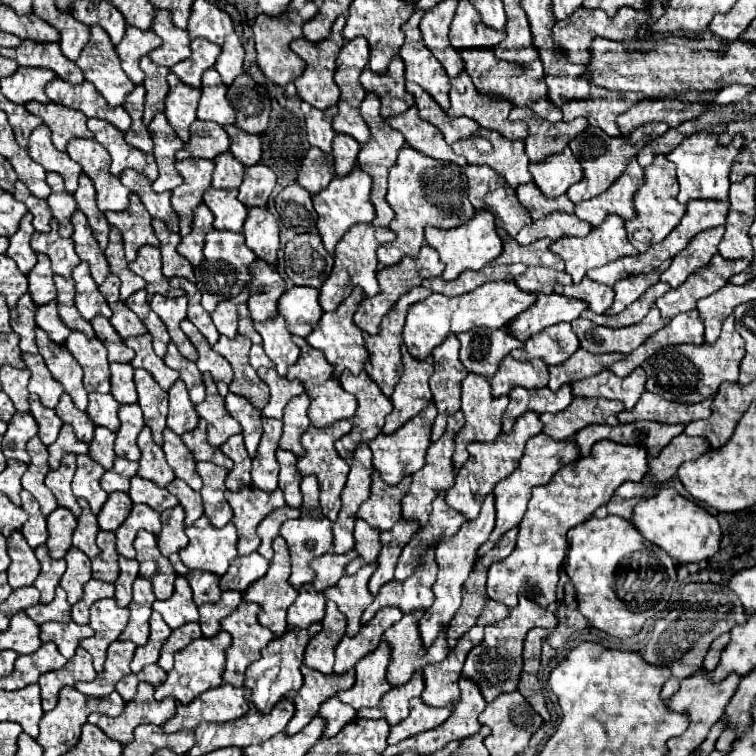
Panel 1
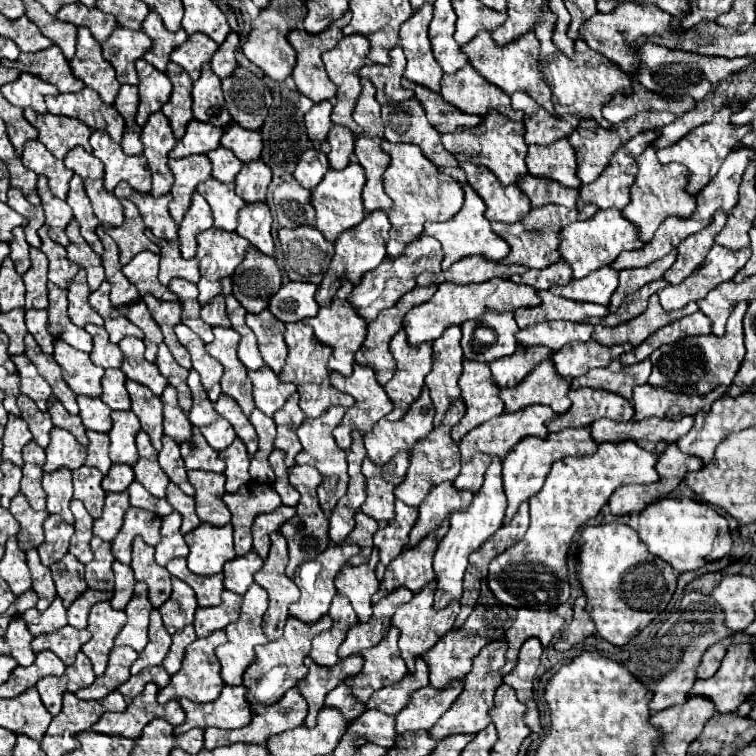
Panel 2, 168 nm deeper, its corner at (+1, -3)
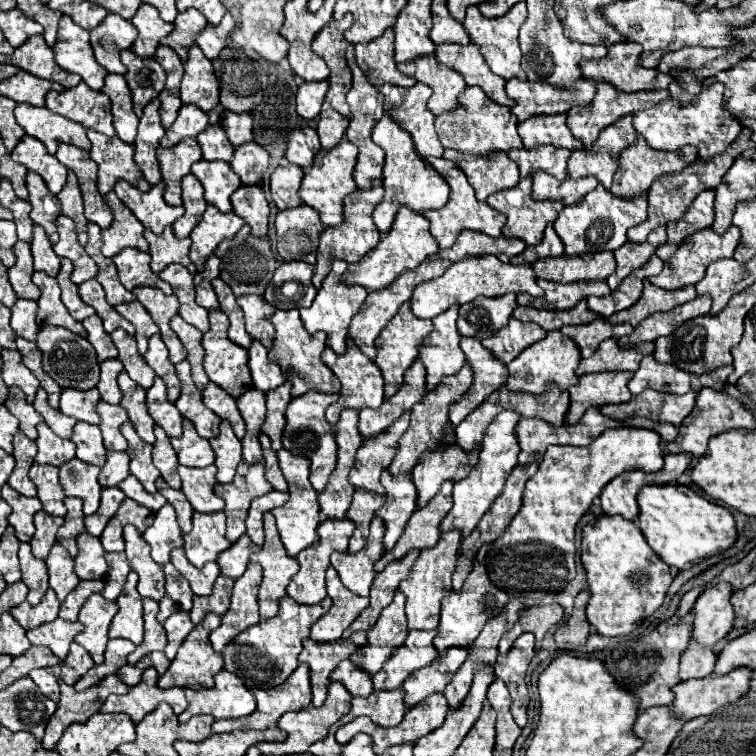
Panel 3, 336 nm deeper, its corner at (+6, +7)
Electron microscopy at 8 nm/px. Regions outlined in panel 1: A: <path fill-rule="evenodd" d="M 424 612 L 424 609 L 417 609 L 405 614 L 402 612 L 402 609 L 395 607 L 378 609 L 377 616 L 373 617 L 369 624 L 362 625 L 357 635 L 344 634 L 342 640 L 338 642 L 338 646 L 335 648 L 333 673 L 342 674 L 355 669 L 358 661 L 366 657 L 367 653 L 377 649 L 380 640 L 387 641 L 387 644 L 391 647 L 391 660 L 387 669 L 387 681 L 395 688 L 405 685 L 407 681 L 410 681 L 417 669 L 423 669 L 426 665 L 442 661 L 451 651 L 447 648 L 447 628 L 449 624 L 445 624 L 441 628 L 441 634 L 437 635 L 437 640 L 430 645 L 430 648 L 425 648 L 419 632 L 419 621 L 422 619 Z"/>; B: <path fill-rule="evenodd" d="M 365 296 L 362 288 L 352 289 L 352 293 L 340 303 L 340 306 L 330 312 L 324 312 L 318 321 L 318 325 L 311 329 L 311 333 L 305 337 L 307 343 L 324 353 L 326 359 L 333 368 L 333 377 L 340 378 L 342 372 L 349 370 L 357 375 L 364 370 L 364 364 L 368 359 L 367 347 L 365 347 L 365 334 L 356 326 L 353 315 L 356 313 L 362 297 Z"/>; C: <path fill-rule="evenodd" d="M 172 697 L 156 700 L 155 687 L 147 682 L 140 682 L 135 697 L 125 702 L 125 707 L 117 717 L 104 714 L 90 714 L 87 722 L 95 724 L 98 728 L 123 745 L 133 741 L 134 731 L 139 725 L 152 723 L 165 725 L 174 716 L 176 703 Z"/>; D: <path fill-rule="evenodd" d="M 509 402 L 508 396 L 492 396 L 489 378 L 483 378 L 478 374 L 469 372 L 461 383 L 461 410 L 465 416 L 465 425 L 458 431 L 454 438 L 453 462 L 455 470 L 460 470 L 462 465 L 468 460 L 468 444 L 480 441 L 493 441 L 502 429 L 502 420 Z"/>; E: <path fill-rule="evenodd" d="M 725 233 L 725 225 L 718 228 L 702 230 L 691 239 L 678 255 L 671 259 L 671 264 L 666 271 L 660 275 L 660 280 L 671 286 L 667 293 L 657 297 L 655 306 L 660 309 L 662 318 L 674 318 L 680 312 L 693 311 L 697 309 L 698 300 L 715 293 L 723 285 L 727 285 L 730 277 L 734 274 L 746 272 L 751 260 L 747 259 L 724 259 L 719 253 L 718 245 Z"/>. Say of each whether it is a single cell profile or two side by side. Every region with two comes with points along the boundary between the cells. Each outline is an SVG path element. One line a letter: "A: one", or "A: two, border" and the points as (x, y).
A: two, border (404, 613), (383, 633), (383, 639)
B: one
C: one
D: one
E: two, border (718, 251), (704, 266), (692, 272), (679, 286), (671, 288)

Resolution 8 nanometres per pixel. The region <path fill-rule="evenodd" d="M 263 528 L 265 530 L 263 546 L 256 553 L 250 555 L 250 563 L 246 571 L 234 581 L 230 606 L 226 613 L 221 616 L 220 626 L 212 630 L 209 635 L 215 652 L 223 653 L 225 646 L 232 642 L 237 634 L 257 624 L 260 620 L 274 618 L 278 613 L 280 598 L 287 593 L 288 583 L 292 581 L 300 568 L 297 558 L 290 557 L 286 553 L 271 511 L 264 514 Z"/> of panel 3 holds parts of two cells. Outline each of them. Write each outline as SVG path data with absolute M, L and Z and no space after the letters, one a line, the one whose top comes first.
M271 511L264 514L263 528L264 544L260 550L250 555L250 562L260 564L263 569L257 599L261 620L269 620L278 613L279 600L287 593L286 587L298 572L300 565L297 558L286 553Z
M250 562L244 574L234 581L230 606L221 616L220 626L209 635L215 652L223 653L237 634L260 622L257 597L262 577L262 566Z

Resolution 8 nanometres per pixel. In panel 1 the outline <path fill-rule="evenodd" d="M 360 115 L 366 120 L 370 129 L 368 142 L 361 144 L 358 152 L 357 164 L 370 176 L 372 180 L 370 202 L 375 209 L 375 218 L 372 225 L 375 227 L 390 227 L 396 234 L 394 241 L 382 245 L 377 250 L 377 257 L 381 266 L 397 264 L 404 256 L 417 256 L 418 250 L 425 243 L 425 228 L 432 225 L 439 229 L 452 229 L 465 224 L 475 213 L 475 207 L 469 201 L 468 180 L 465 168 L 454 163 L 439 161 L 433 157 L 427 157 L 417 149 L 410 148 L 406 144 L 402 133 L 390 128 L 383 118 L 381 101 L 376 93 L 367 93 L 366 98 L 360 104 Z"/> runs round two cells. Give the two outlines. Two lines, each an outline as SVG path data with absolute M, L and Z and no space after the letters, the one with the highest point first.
M367 93L366 98L360 104L360 115L366 120L370 129L370 138L368 142L361 144L360 152L358 152L357 164L370 176L372 180L370 191L370 202L375 209L375 218L372 225L375 227L389 227L390 221L394 220L395 213L386 200L387 182L389 171L402 149L405 139L402 133L390 128L390 125L383 118L384 113L381 110L381 101L376 93Z
M410 144L400 149L399 155L388 175L386 200L395 216L389 227L394 231L394 241L382 245L377 250L381 266L397 264L404 256L417 256L425 243L425 228L432 225L439 229L452 229L465 224L475 213L469 201L468 180L465 168L454 163L427 157Z

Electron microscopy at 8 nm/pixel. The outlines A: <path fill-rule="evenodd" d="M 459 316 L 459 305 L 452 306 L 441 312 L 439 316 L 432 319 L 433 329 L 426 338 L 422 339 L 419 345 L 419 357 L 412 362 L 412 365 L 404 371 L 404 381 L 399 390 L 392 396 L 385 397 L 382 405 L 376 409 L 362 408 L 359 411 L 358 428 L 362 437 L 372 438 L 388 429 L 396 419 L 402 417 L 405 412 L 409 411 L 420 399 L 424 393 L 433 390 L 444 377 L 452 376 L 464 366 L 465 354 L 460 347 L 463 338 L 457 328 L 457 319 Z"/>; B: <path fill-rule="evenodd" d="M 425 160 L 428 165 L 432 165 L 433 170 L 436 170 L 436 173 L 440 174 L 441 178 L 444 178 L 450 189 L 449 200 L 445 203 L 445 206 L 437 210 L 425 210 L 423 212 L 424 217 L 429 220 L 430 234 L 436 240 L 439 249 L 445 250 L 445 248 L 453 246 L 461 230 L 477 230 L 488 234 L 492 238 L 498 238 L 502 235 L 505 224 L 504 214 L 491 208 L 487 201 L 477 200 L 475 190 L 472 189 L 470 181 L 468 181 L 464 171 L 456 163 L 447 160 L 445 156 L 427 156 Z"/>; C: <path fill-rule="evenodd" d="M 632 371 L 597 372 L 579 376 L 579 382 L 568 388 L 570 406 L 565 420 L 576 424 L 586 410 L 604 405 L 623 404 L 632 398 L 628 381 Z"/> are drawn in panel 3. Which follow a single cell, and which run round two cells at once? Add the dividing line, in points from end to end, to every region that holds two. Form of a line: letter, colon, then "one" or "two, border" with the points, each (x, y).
A: two, border (419, 357), (425, 367), (424, 380), (427, 390)
B: one
C: one

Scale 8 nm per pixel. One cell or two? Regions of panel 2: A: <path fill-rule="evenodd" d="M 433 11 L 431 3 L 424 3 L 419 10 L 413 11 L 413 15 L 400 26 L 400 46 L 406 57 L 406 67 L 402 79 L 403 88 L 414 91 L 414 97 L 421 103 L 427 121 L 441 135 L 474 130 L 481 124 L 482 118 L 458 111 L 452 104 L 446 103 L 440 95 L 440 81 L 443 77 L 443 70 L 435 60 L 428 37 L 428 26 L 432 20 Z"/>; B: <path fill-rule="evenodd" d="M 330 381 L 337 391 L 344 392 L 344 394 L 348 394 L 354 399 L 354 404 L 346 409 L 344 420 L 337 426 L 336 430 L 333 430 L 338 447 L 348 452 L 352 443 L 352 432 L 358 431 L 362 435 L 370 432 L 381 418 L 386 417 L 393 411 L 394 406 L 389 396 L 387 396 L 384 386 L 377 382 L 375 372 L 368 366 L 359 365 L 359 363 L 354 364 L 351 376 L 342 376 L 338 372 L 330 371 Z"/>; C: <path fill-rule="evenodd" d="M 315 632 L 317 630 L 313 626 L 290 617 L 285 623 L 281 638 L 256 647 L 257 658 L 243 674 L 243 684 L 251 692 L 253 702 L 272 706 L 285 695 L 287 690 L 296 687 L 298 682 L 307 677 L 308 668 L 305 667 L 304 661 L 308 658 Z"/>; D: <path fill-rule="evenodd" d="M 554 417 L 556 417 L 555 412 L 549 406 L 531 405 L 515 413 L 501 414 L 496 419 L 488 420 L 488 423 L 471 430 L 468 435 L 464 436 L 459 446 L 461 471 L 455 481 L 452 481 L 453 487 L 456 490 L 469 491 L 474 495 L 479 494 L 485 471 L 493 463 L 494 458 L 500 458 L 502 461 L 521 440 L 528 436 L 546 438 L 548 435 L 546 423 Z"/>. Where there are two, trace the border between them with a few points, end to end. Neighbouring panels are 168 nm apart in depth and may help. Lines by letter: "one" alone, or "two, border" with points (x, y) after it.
A: two, border (404, 78), (427, 87), (434, 93), (439, 93)
B: one
C: one
D: one

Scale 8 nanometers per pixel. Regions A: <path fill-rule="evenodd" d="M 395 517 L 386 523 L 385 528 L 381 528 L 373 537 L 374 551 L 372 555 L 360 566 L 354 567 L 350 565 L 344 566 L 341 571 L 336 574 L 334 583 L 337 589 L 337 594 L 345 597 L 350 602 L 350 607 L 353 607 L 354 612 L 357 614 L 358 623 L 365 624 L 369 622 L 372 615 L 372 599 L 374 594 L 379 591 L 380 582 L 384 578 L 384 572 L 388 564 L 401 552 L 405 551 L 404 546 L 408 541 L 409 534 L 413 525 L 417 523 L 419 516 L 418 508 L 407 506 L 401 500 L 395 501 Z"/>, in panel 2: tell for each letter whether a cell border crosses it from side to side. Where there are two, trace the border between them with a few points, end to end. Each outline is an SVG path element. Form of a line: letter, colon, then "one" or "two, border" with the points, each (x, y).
A: two, border (374, 549), (377, 551), (378, 558), (374, 574), (379, 582)

